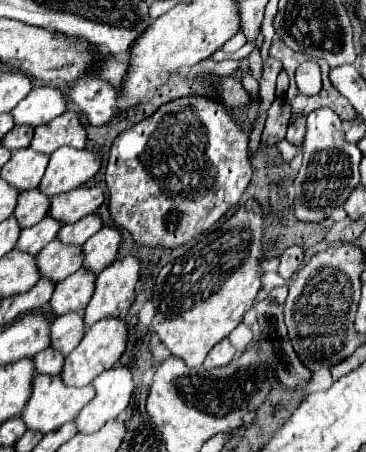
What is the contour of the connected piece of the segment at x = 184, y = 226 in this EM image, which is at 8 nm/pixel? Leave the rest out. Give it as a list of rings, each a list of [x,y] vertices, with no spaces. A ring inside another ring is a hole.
[[[187,96],[163,104],[139,124],[123,130],[111,146],[105,182],[109,190],[109,216],[113,224],[127,230],[137,244],[147,248],[173,250],[191,242],[217,224],[231,208],[235,208],[247,190],[251,180],[247,142],[249,136],[231,118],[223,102],[207,96]]]

